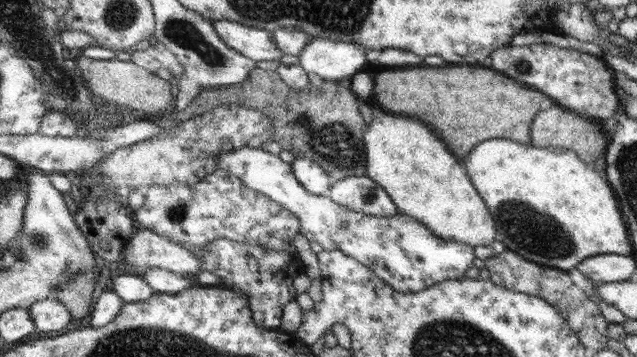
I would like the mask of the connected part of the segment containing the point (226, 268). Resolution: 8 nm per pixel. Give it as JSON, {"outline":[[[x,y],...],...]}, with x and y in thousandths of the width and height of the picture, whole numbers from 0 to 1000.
{"outline":[[[344,669],[328,681],[325,692],[300,692],[297,681],[279,681],[279,686],[314,720],[317,756],[330,759],[345,776],[345,798],[353,798],[356,807],[370,804],[380,821],[386,821],[391,829],[397,894],[403,908],[424,924],[441,916],[447,860],[466,832],[460,787],[473,756],[473,731],[462,703],[416,697],[403,686],[372,681],[363,669]]]}

